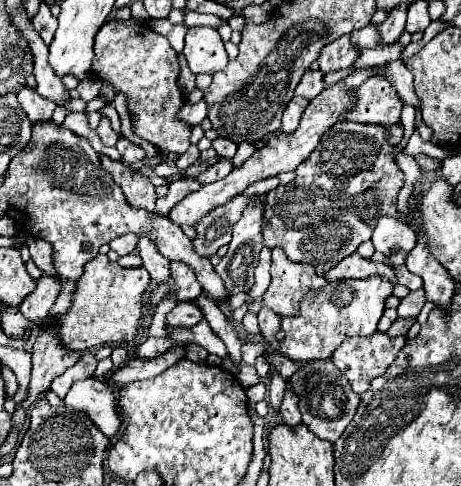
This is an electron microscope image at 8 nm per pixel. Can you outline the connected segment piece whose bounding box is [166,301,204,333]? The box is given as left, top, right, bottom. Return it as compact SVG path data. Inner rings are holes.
M180 301L170 313L168 313L168 317L166 317L166 325L170 325L168 327L168 333L170 333L170 329L172 327L176 327L176 325L182 325L182 327L192 327L192 325L196 325L198 321L202 321L202 311L200 311L200 307L198 305L194 305L192 301Z

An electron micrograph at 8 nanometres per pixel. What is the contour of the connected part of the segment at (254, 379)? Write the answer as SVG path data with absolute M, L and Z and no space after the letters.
M242 363L242 379L240 379L240 383L244 385L244 389L260 383L260 377L258 377L256 369L254 367L248 367L246 363Z

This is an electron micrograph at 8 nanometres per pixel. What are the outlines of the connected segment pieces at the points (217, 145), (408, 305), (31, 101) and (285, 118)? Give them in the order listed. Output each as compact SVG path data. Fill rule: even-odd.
M222 137L214 139L214 141L212 141L212 147L216 149L216 153L218 153L220 157L234 157L234 153L236 153L236 145L234 145L232 141L222 139Z
M416 289L416 291L410 291L398 305L398 315L400 317L418 317L420 309L424 307L426 303L426 295L422 293L422 289Z
M28 85L20 89L18 101L20 101L22 109L26 111L26 115L30 117L32 123L48 121L52 117L52 111L56 109L54 101L48 101L46 97L42 99L42 95L38 95L38 91L32 89L32 87L28 87Z
M294 97L290 101L290 105L286 107L284 115L282 115L282 131L284 133L294 133L300 121L300 115L304 113L304 109L308 107L308 101L304 97Z

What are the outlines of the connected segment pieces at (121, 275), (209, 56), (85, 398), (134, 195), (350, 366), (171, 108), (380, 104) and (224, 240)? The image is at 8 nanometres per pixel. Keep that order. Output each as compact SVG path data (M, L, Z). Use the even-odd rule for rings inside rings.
M98 255L86 263L82 277L76 281L72 305L66 315L54 319L54 333L62 345L70 351L94 349L100 345L120 345L134 339L140 327L142 295L148 289L150 275L144 267L126 269L108 261L106 255Z
M192 27L184 39L186 63L192 73L216 73L228 63L228 53L216 29L212 27Z
M96 377L74 381L64 401L68 407L74 407L86 413L106 437L116 435L120 427L120 417L114 407L116 397L114 397L114 391L108 385L104 385L104 381Z
M100 155L100 163L110 175L114 175L116 185L124 191L126 201L134 209L146 209L146 211L154 209L156 193L154 193L154 185L150 183L148 177L134 173L130 167L122 165L120 161L112 161L108 155Z
M376 331L372 333L370 337L350 337L346 339L332 355L332 361L334 365L346 375L346 379L350 381L352 389L356 393L364 393L368 387L370 387L370 381L378 375L382 375L394 361L396 353L404 347L404 341L406 337L390 337L386 335L384 331Z
M110 19L94 39L92 75L102 83L112 85L116 93L126 95L132 131L140 139L148 139L164 155L182 155L190 147L192 125L178 117L184 107L184 93L176 81L178 71L178 53L172 49L168 37L134 19Z
M370 77L360 87L352 89L354 105L346 111L346 121L358 123L378 123L378 125L394 125L400 121L402 101L392 87L382 77Z
M236 195L222 207L216 207L212 213L202 217L200 223L196 225L198 237L192 241L196 253L202 257L210 257L222 245L228 245L232 225L238 221L238 217L242 215L242 209L246 209L246 205L250 205L250 197Z

